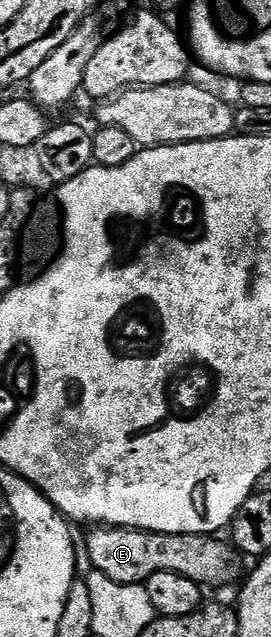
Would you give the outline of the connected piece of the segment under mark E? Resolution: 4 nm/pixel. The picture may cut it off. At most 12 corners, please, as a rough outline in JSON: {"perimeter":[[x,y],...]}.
{"perimeter":[[92,528],[92,570],[143,584],[178,572],[239,583],[241,555],[219,537]]}

